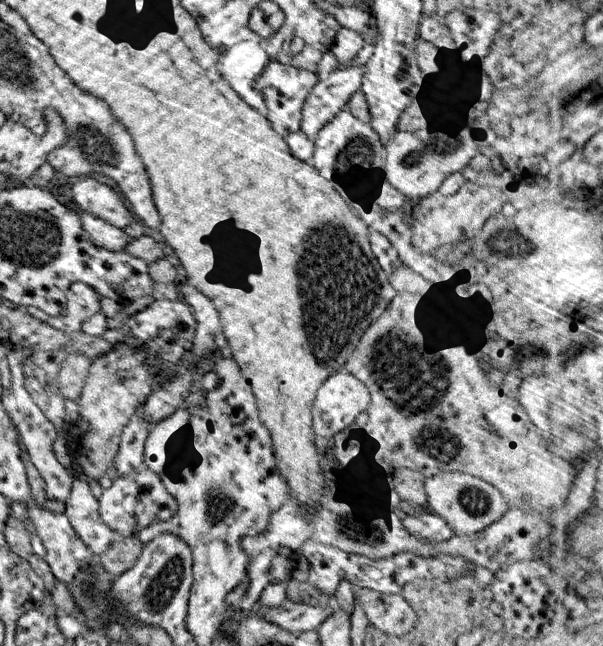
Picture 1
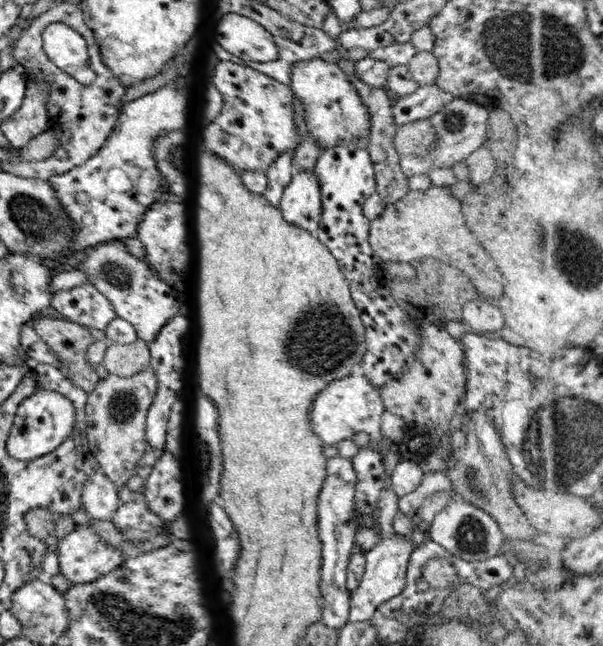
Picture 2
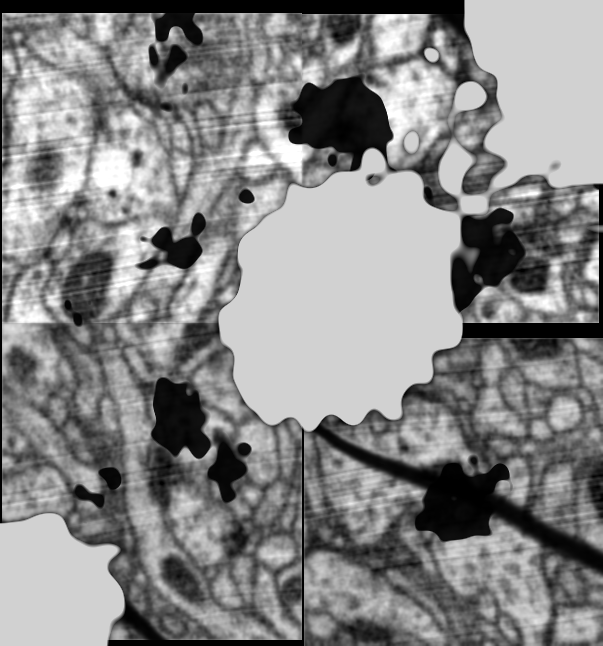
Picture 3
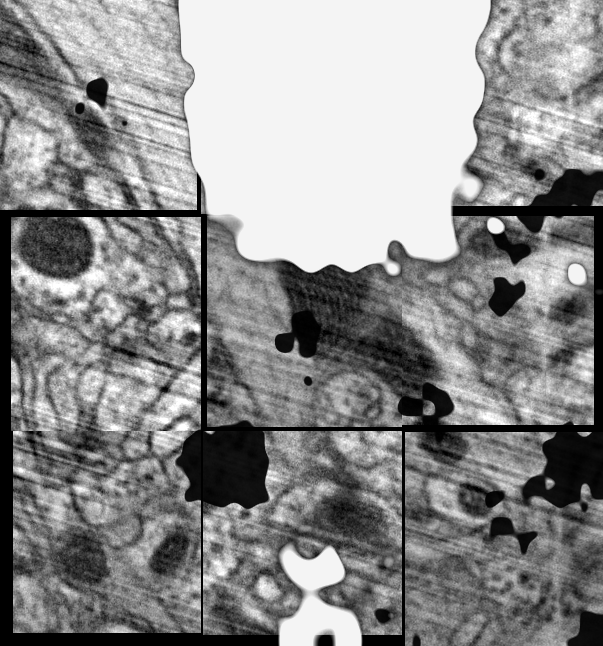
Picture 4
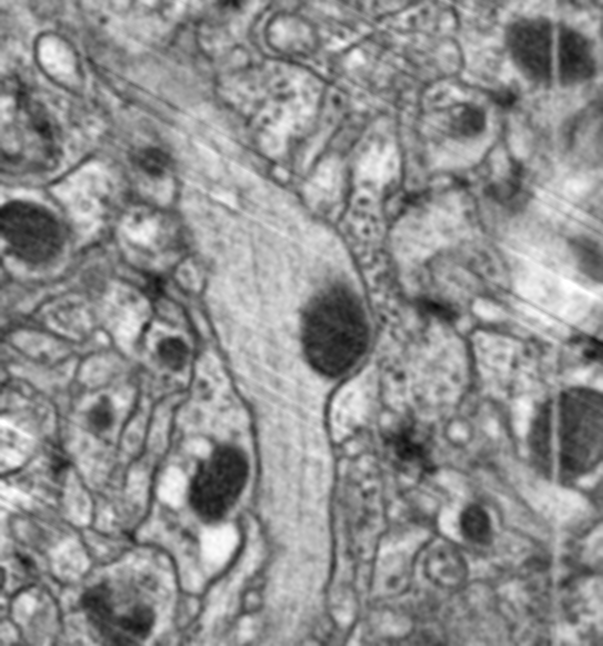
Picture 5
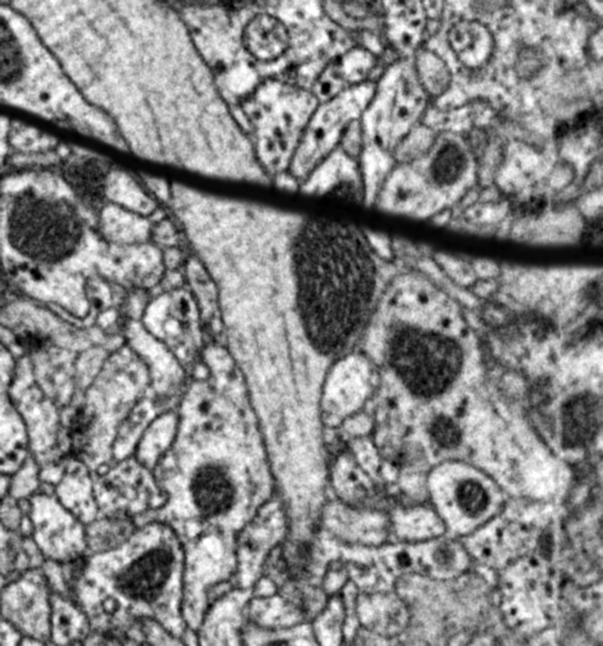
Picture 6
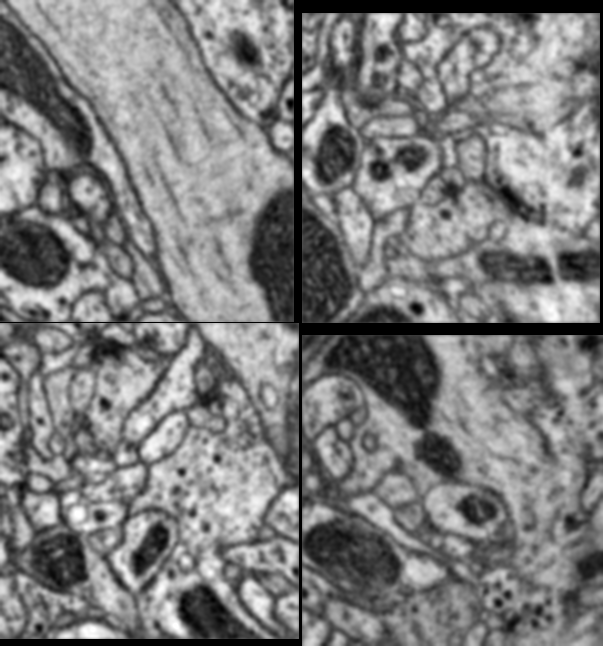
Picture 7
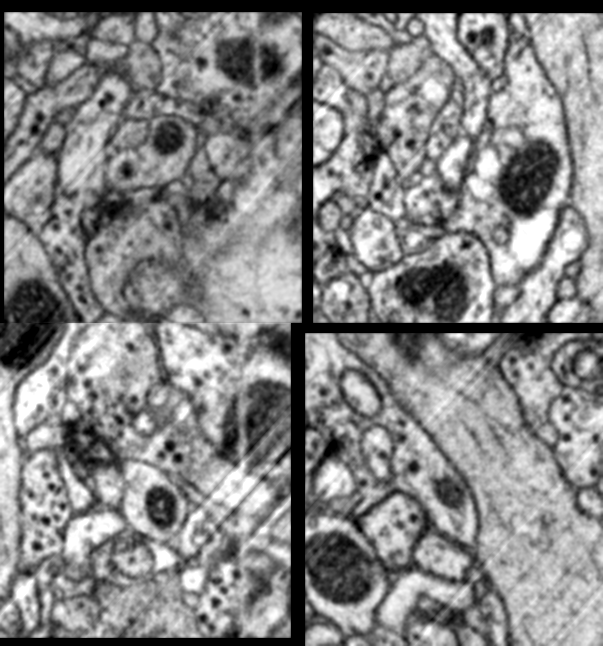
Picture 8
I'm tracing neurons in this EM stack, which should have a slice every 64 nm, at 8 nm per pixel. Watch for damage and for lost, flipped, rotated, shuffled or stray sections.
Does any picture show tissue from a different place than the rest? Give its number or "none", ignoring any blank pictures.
3

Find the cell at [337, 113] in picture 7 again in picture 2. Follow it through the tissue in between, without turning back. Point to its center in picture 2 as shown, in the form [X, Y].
[301, 206]

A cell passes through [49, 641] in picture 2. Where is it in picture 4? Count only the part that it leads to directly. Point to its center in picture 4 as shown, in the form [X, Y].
[25, 604]

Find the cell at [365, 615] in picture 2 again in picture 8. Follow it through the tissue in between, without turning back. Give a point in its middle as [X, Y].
[86, 531]

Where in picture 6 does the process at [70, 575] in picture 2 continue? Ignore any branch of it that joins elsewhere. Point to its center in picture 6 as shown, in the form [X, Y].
[61, 538]

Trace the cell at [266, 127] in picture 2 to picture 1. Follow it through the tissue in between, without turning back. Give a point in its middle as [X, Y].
[284, 88]

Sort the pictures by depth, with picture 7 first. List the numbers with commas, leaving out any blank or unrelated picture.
7, 4, 1, 6, 8, 5, 2

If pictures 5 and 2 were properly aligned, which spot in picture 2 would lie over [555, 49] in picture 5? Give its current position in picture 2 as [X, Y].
[536, 42]

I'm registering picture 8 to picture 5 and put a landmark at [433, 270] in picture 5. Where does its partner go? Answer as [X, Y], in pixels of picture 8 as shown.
[135, 281]

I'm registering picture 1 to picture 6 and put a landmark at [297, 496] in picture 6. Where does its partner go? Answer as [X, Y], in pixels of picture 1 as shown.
[302, 504]

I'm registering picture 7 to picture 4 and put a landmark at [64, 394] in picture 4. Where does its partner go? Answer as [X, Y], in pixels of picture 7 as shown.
[59, 395]

